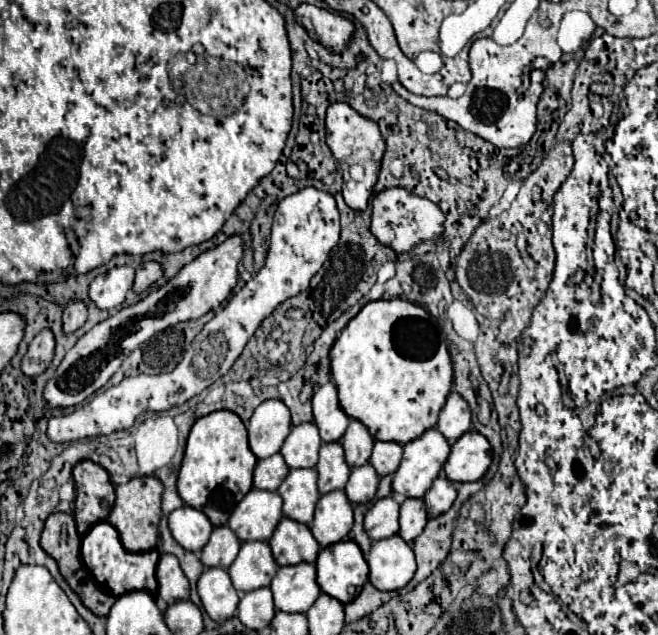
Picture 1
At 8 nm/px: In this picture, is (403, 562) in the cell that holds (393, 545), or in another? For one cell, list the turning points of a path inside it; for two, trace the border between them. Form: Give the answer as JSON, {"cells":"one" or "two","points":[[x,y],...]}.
{"cells":"one","points":[[402,554]]}

